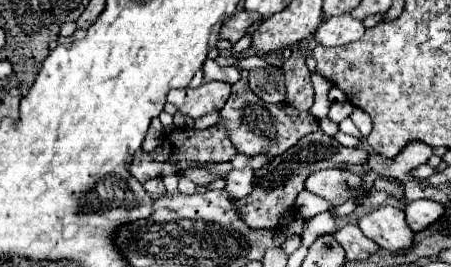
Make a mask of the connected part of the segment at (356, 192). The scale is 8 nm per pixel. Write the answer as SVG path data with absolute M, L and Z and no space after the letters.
M327 169L309 175L305 181L305 189L327 199L333 207L343 205L347 199L359 199L367 193L367 185L359 175L353 175L345 169Z

